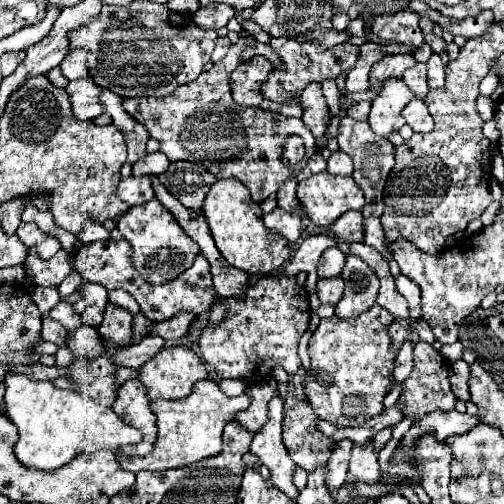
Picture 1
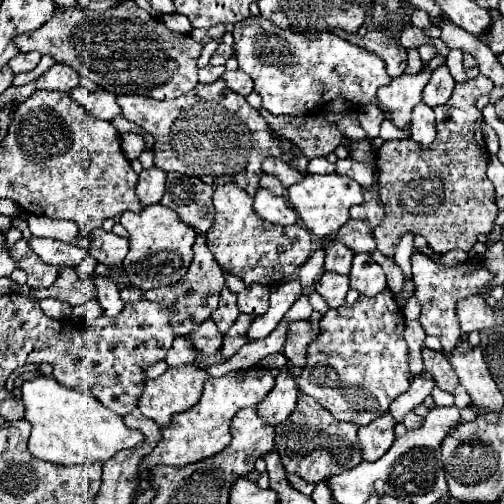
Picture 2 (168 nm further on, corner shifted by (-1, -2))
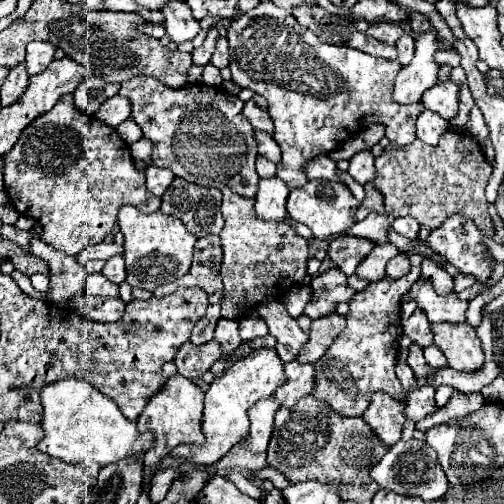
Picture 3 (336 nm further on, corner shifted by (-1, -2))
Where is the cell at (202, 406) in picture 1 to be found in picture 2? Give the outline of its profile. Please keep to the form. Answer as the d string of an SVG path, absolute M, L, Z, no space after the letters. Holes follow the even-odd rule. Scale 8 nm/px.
M252 368L246 380L240 380L234 374L208 380L198 404L192 406L188 412L180 412L172 416L172 424L162 428L162 440L148 456L144 456L144 460L140 462L140 470L162 466L162 464L186 466L222 452L230 444L232 416L246 406L262 402L264 396L272 390L272 386L274 386L274 376L264 368Z

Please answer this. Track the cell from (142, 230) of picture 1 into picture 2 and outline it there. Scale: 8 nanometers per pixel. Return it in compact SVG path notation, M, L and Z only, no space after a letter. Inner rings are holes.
M152 204L146 206L142 212L124 212L120 216L120 224L128 230L128 242L130 250L128 256L124 258L124 270L132 282L132 286L140 290L152 290L160 286L170 286L176 284L184 278L190 262L192 262L192 244L196 240L196 230L188 228L172 212L170 208L164 208L162 204ZM156 256L156 262L148 262L150 258Z

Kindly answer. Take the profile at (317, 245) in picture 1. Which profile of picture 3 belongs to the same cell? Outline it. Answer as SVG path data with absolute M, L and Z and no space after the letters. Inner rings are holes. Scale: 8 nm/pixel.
M370 212L364 220L358 222L358 236L360 238L368 238L368 240L372 240L376 244L384 244L384 242L388 242L386 230L394 222L394 218L396 216L392 216L392 214Z

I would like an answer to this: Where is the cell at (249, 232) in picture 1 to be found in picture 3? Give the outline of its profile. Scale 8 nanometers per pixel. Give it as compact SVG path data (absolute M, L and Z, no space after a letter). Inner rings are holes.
M224 188L222 194L222 216L226 222L220 232L224 248L220 274L226 288L222 298L222 318L240 320L264 298L284 294L286 288L302 284L308 276L308 242L286 222L282 224L282 234L278 234L278 224L260 220L254 212L254 198L238 196L230 188Z

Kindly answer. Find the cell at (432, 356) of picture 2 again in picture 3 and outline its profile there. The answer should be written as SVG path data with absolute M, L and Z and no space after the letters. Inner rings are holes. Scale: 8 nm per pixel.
M454 392L450 402L444 407L436 409L432 414L417 422L415 427L421 431L427 431L435 425L446 423L450 420L460 420L462 416L468 416L476 408L484 406L482 394L460 394Z

